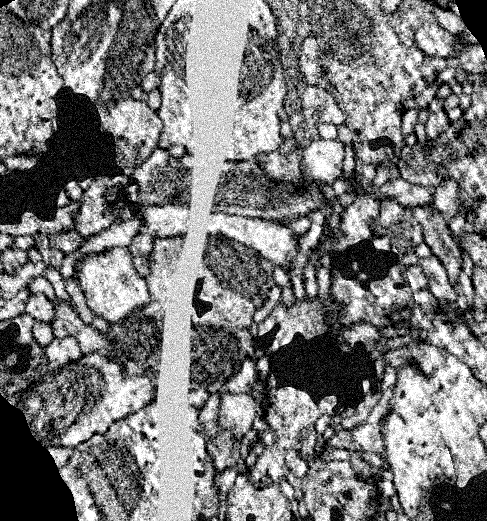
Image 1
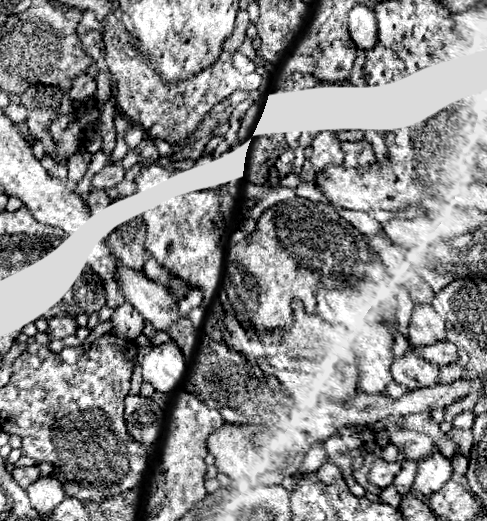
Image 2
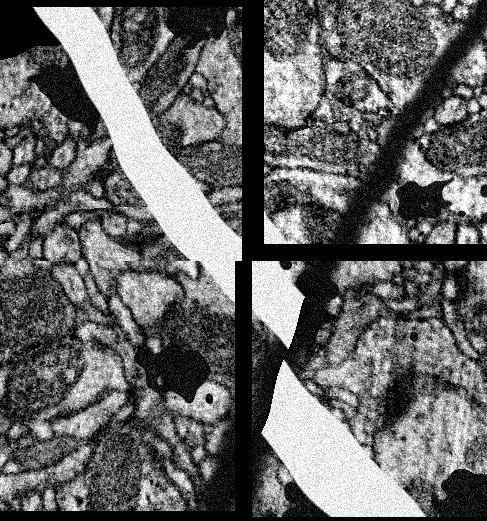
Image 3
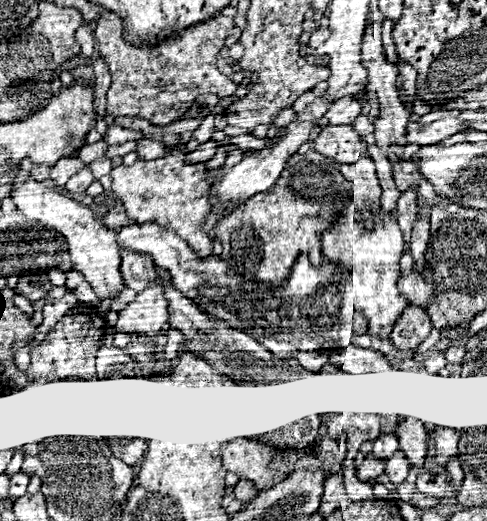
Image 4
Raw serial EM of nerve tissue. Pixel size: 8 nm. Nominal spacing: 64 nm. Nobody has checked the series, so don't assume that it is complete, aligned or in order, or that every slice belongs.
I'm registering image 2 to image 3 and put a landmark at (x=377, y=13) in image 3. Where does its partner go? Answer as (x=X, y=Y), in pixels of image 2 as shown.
(x=88, y=467)

